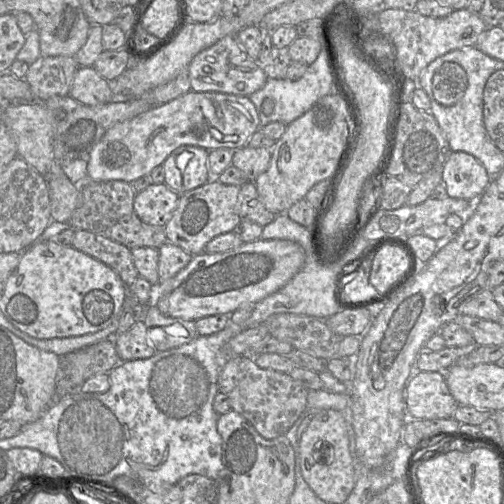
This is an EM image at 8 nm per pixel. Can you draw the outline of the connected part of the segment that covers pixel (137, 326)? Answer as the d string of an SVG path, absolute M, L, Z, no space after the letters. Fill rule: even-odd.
M137 319L128 331L115 335L115 348L121 361L147 359L156 353L142 319Z

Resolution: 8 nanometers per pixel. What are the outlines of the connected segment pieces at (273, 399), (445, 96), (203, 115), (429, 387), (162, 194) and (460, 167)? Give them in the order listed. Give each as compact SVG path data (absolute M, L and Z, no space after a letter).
M251 355L230 358L218 378L218 391L229 398L231 410L245 417L265 439L285 433L297 421L307 405L309 390L288 373L257 366Z
M445 62L433 76L434 98L443 106L453 106L464 96L467 85L464 68L458 63Z
M191 90L110 127L89 152L88 179L122 180L131 183L144 175L149 175L180 146L199 146L206 150L239 149L247 145L251 136L260 127L258 111L248 96Z
M415 371L406 384L409 418L449 418L458 405L446 383L445 372Z
M153 183L136 193L134 211L143 222L164 227L177 208L180 196L165 183Z
M452 151L442 168L442 182L451 198L476 201L491 180L485 167L466 152Z

